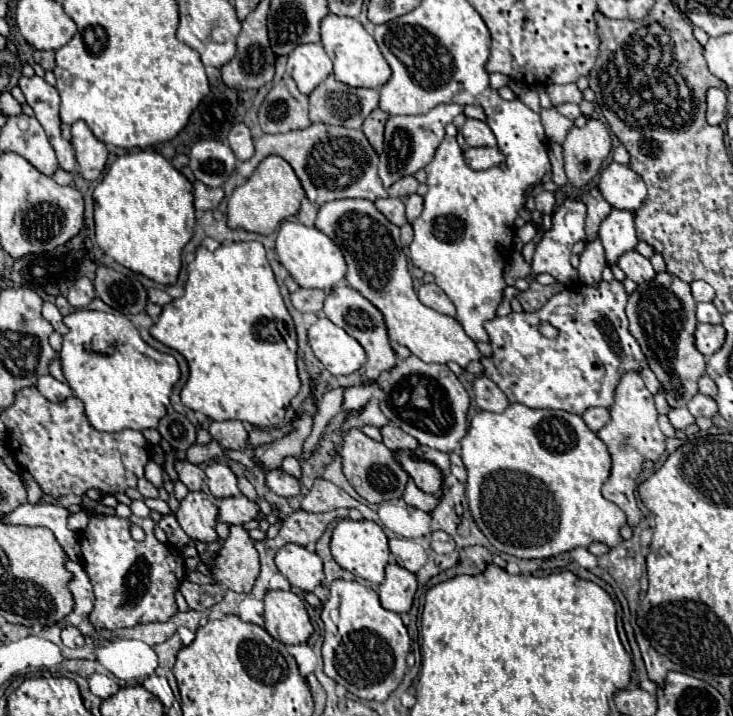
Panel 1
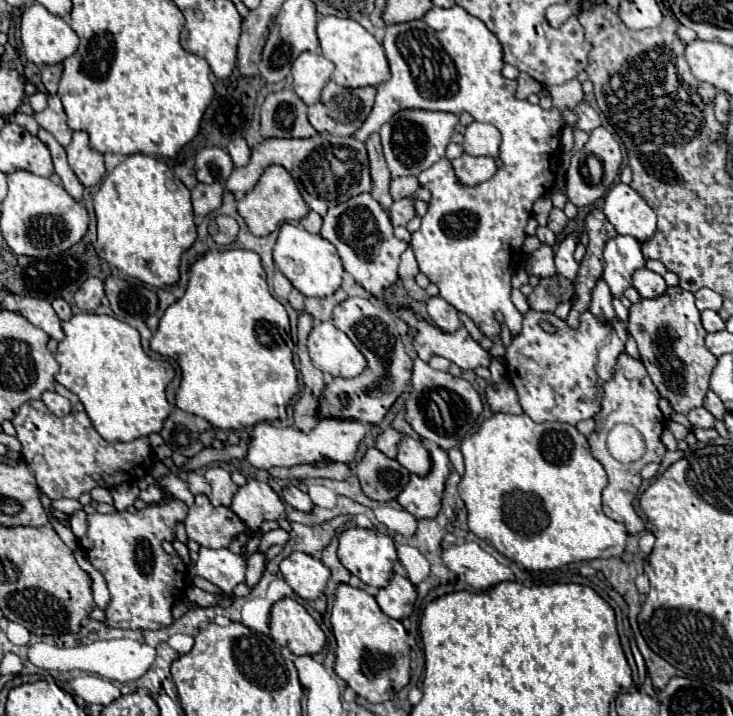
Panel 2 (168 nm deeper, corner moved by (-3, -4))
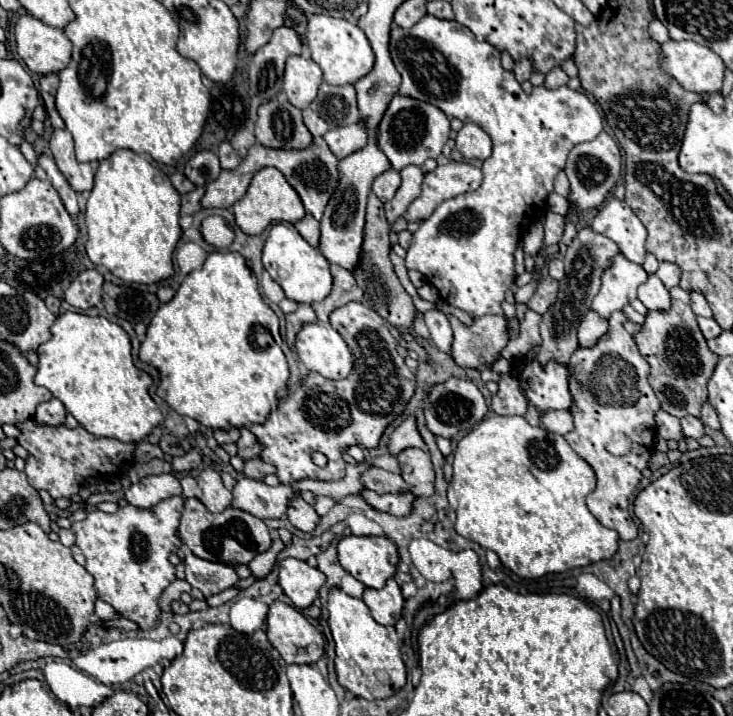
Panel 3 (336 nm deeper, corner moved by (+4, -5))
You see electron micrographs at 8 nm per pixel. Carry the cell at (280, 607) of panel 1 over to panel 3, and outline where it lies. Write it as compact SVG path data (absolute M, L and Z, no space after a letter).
M281 601L269 607L267 637L287 663L315 663L323 655L321 633L295 607Z

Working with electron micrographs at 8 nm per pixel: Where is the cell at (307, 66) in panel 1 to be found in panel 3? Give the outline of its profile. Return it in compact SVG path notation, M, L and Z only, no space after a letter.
M301 55L287 59L283 91L289 103L297 109L307 109L307 105L311 105L311 101L317 97L321 81L323 71L313 59L305 59Z

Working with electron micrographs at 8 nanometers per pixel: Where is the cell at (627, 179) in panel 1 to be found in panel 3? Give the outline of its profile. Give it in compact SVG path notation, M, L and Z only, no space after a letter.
M609 197L603 209L597 213L597 217L591 223L591 229L597 233L603 233L611 241L617 243L621 253L641 265L645 259L645 239L647 229L641 223L641 219L635 215L635 211L621 199Z

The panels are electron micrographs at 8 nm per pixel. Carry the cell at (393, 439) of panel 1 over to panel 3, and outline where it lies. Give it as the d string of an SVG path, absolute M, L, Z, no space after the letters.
M405 449L397 455L399 465L401 465L401 475L411 485L409 489L419 497L419 495L433 495L433 481L435 481L435 471L429 455L421 449Z

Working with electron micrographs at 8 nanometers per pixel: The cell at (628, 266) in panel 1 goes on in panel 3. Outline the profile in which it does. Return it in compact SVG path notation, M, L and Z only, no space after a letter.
M649 275L647 277L647 281L637 291L637 299L649 311L667 311L669 305L671 305L669 291L665 289L665 285L661 283L661 279L657 275Z

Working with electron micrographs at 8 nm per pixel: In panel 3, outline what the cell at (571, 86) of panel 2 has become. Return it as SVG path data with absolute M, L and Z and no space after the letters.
M555 67L551 73L547 73L547 77L545 77L545 87L547 89L557 89L557 87L561 87L561 85L567 85L569 83L569 77L567 77L567 73L561 69L561 67Z

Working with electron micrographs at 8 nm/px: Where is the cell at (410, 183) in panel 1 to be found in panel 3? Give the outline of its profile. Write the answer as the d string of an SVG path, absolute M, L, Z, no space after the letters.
M389 169L389 171L381 173L381 175L373 181L373 191L375 191L375 195L385 203L385 201L391 201L391 199L393 199L393 195L395 195L397 189L399 189L399 185L401 185L401 175L395 173L393 169Z

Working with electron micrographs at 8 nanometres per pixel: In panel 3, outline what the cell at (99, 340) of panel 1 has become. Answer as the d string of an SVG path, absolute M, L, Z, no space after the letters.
M63 313L51 325L51 339L39 347L39 365L35 375L35 385L47 387L53 397L57 397L65 409L95 437L109 437L123 443L143 441L155 425L163 423L163 413L149 395L149 385L153 377L135 367L131 357L129 335L105 317L89 317L83 313Z

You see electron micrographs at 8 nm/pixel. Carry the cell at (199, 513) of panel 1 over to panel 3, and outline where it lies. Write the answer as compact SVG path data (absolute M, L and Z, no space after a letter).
M185 499L179 537L197 557L207 561L227 561L231 565L249 563L255 555L271 547L269 529L261 519L233 507L227 507L221 513L211 513L199 499Z

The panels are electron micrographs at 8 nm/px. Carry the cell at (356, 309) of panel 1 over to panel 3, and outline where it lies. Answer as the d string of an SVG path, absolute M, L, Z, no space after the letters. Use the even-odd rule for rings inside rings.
M349 303L335 309L329 321L353 351L355 367L351 375L343 381L327 379L299 385L265 423L249 427L265 445L261 459L277 469L277 477L283 485L305 477L321 481L341 479L345 475L345 461L339 459L341 451L351 445L377 447L385 427L403 413L415 391L415 375L411 375L403 357L397 353L397 339L391 335L389 323L383 321L375 309L363 303ZM313 451L321 451L327 457L327 467L313 465Z

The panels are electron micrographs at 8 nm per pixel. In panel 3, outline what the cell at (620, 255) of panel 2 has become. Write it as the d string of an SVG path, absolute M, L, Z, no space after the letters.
M617 253L603 271L603 285L593 299L591 309L595 309L601 317L609 317L637 297L637 287L645 279L647 273L641 265L629 261L623 253Z

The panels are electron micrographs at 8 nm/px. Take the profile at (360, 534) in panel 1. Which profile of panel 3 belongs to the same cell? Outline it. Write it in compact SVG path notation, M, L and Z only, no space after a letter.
M347 535L339 539L337 553L343 569L371 589L381 589L399 563L397 547L387 537Z

